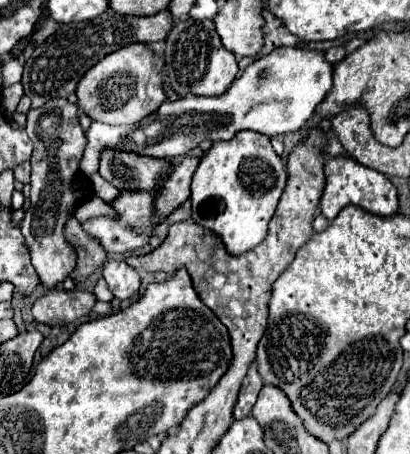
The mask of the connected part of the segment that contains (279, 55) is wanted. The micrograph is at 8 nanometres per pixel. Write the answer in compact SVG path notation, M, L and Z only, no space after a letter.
M278 48L270 52L268 56L254 60L244 70L240 80L234 80L234 84L220 96L190 96L178 102L164 102L154 114L146 116L142 122L132 124L132 126L106 126L106 124L92 122L90 128L86 130L88 144L84 150L84 158L80 162L80 170L86 176L96 174L98 164L100 164L100 154L104 150L124 150L124 152L134 152L134 154L152 156L152 158L172 158L172 156L188 154L204 138L230 140L240 130L254 130L266 136L280 136L286 132L302 130L306 122L314 116L316 106L322 102L322 98L330 90L330 84L332 84L332 66L326 60L322 60L322 52L300 50L300 48Z

